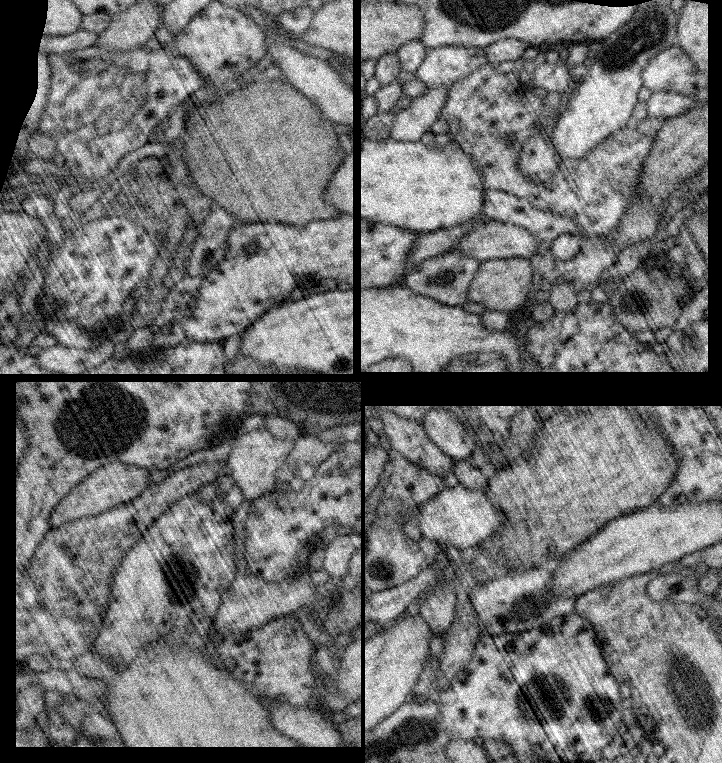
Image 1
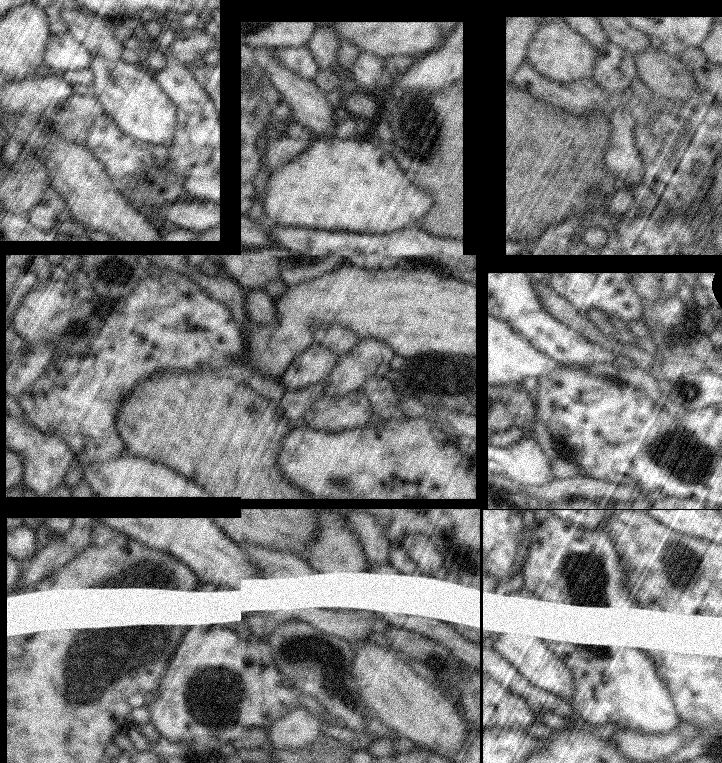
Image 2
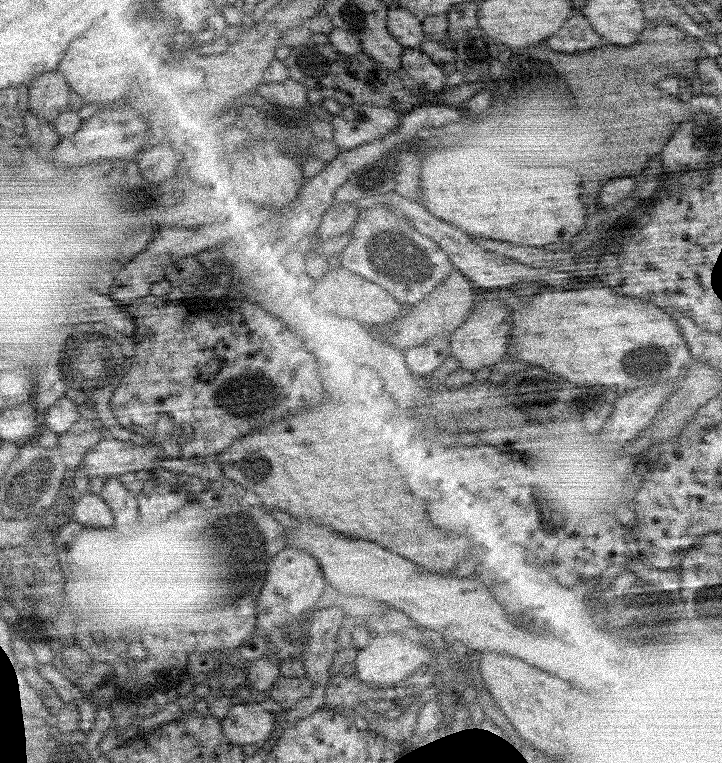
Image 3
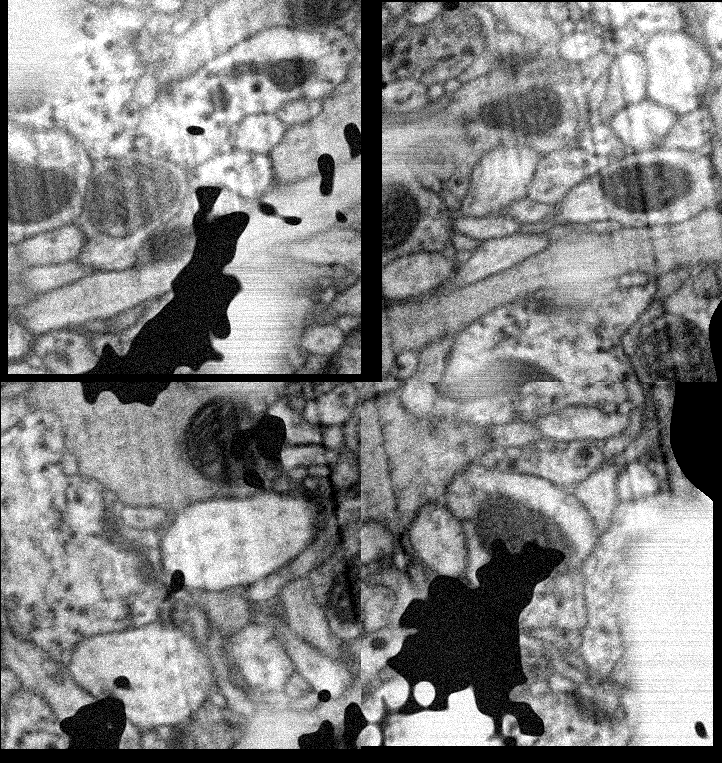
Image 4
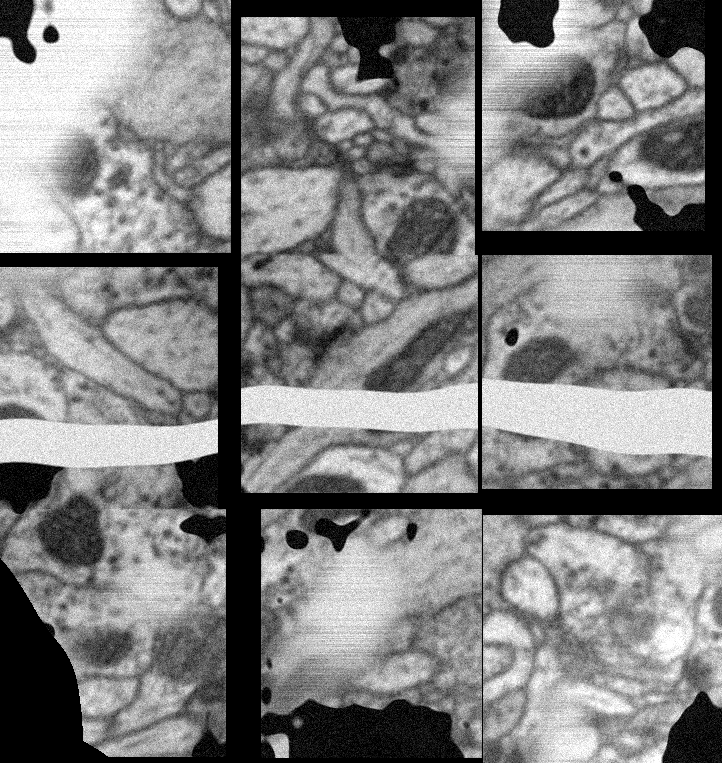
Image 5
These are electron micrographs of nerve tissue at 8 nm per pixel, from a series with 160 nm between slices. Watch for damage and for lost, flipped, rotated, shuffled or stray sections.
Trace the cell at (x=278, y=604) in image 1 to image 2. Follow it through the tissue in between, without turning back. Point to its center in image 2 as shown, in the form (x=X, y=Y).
(x=521, y=646)

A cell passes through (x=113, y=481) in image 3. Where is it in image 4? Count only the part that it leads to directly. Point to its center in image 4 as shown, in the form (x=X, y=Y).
(x=597, y=494)

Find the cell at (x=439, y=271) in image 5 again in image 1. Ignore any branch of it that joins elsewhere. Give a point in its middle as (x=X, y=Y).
(x=502, y=285)

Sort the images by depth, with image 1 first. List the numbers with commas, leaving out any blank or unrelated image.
1, 2, 3, 4, 5

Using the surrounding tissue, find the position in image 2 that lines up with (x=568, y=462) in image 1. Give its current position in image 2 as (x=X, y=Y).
(x=197, y=400)

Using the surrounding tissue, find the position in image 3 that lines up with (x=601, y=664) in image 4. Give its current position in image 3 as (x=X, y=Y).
(x=138, y=692)

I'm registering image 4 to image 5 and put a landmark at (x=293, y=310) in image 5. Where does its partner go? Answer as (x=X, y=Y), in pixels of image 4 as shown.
(x=221, y=684)

